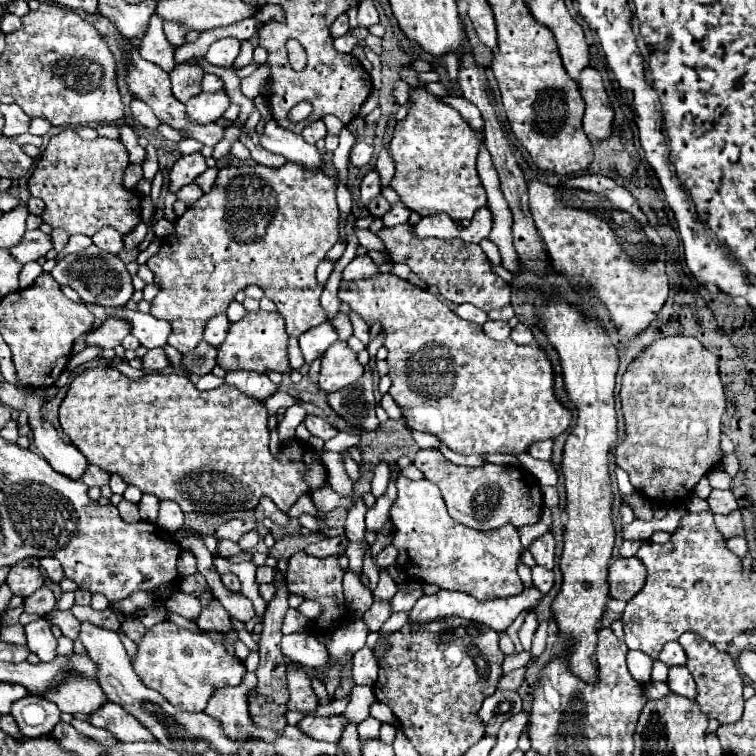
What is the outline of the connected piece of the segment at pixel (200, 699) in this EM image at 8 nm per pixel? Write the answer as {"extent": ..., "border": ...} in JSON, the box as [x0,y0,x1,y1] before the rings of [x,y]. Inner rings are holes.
{"extent":[133,621,245,711],"border":[[[171,621],[149,629],[137,649],[137,659],[133,661],[135,673],[147,687],[159,691],[173,707],[183,711],[203,711],[215,689],[239,685],[245,673],[243,661],[229,655],[221,643],[213,643],[205,635],[179,629]]]}

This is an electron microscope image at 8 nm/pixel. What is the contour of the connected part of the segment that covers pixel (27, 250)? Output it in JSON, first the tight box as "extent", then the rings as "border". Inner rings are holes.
{"extent":[9,231,53,265],"border":[[[25,231],[23,239],[17,245],[13,245],[9,249],[9,253],[17,263],[25,265],[29,261],[37,261],[39,257],[45,257],[45,253],[51,247],[53,247],[53,243],[51,243],[49,235],[45,235],[41,231]]]}

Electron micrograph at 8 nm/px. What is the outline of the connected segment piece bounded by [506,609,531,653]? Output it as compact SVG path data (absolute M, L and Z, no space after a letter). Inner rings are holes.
M527 609L521 612L515 619L515 621L506 630L506 633L510 636L515 644L516 653L520 653L523 651L522 645L519 645L518 631L530 610L531 609Z

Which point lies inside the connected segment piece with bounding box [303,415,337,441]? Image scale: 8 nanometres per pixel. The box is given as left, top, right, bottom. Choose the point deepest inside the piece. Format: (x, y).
(319, 427)

